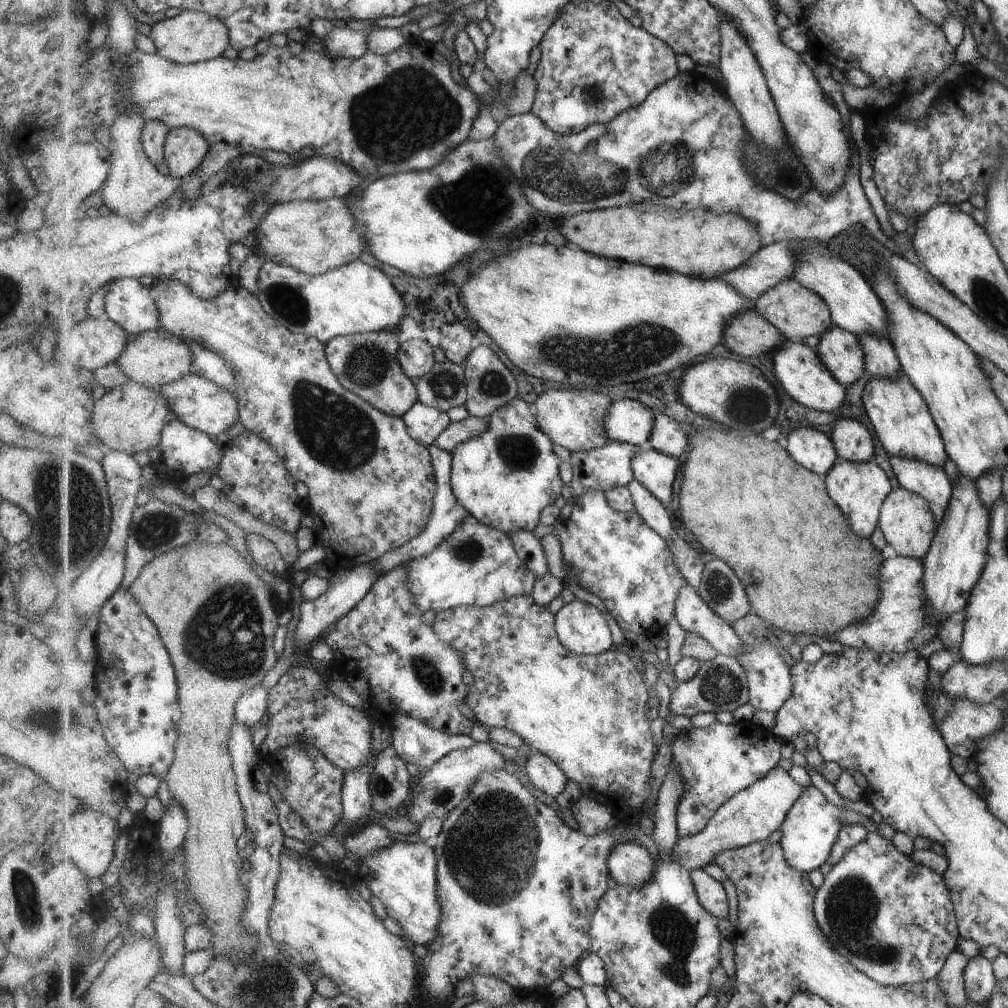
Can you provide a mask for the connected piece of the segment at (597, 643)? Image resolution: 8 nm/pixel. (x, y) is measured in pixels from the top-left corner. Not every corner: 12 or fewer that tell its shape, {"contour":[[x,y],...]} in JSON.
{"contour":[[577,599],[556,613],[560,641],[574,653],[613,646],[603,612]]}

